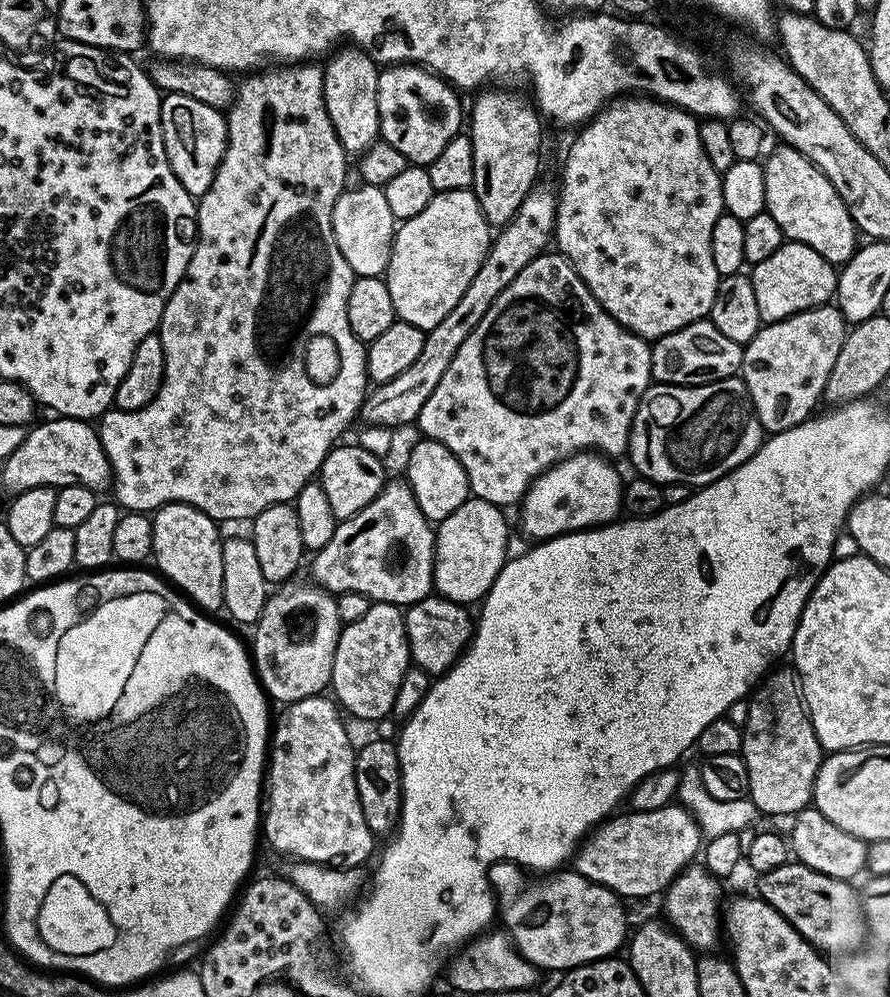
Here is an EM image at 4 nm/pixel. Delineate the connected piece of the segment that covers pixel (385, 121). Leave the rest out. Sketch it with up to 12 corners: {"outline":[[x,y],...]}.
{"outline":[[419,65],[378,78],[380,136],[427,166],[461,131],[457,89]]}

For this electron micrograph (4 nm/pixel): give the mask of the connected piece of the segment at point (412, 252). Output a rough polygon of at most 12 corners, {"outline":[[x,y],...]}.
{"outline":[[467,188],[403,221],[386,273],[397,317],[438,326],[488,253]]}

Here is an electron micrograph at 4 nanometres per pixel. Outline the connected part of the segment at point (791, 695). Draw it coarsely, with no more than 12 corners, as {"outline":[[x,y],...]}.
{"outline":[[791,667],[748,700],[739,755],[757,813],[812,804],[822,749]]}

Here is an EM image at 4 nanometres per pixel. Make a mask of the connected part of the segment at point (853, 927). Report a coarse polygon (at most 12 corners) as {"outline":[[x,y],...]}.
{"outline":[[789,862],[759,873],[760,899],[821,953],[865,943],[849,881]]}

